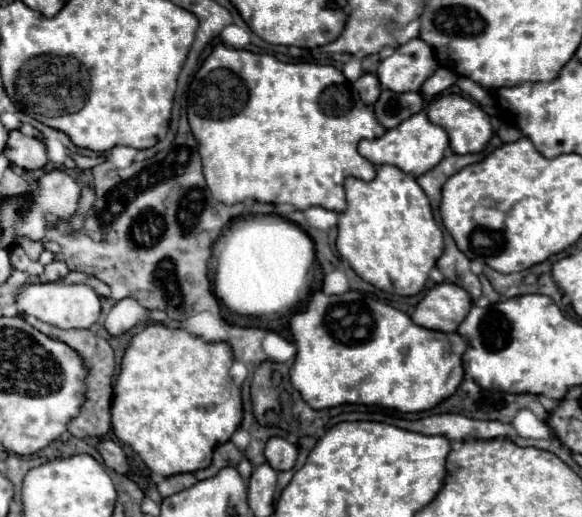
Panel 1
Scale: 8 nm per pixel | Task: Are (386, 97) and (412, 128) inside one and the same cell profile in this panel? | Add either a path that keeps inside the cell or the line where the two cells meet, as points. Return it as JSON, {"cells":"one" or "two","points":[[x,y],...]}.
{"cells":"two","points":[[386,130],[392,130],[392,128],[400,126],[401,123],[422,111]]}

